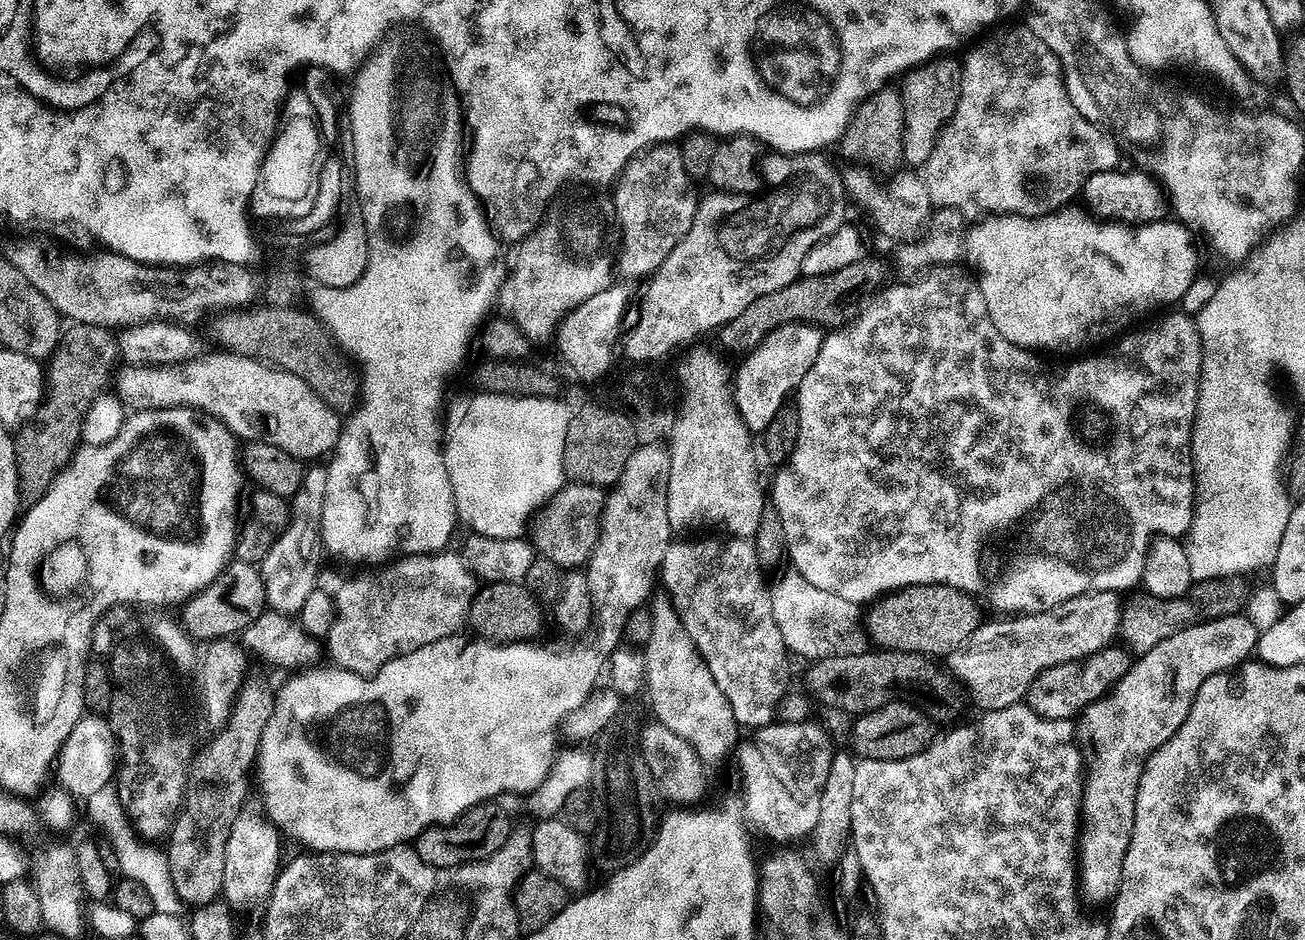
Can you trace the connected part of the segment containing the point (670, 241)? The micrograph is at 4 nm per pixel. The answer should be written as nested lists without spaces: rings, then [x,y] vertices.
[[[675,143],[653,144],[651,148],[633,156],[619,180],[615,181],[616,193],[612,196],[612,204],[616,207],[616,220],[620,223],[620,232],[624,235],[624,249],[620,252],[620,272],[624,276],[647,277],[656,271],[662,261],[668,257],[670,250],[690,230],[692,219],[696,213],[697,197],[692,197],[693,183],[686,170],[683,169],[682,154]]]

